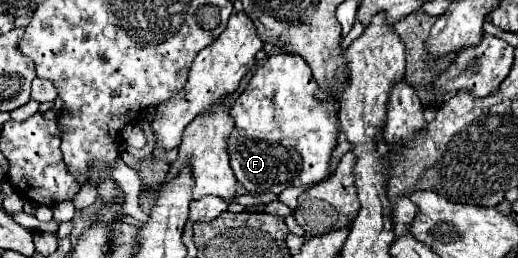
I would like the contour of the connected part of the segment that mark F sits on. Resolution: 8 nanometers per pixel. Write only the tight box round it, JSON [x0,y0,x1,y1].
[229,54,339,194]

